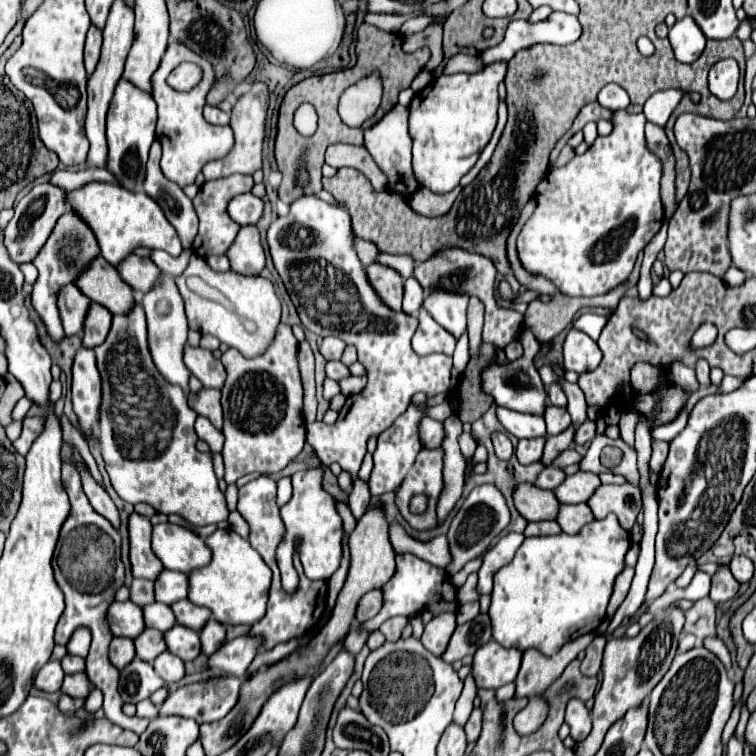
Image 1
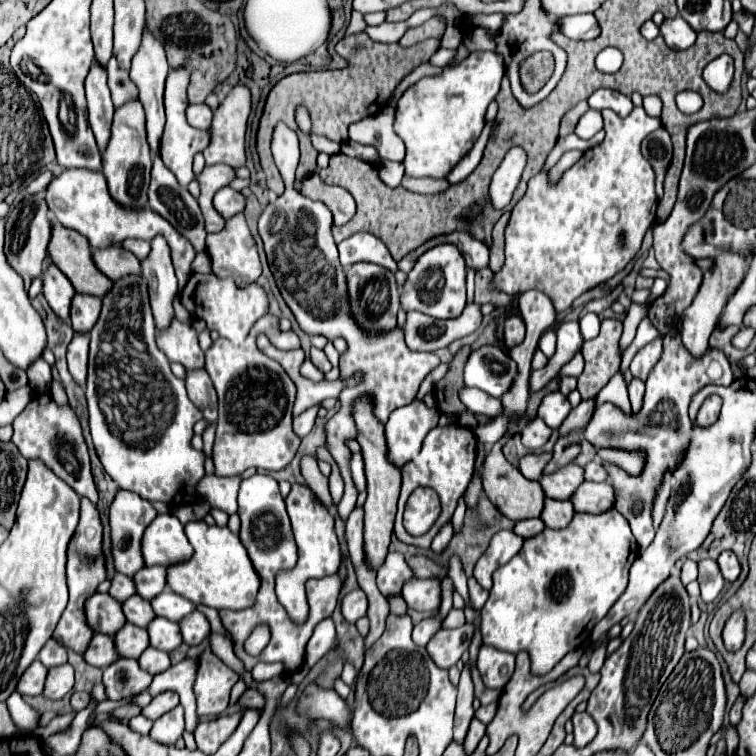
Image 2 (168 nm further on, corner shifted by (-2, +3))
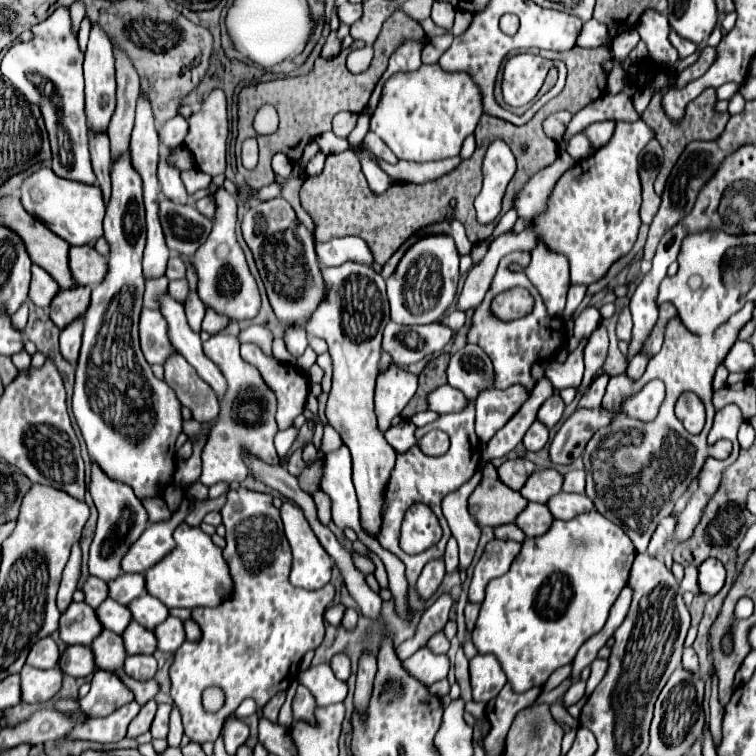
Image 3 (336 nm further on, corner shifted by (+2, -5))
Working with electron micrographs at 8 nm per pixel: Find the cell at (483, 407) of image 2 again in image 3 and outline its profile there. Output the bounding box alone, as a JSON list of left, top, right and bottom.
[428,384,468,414]

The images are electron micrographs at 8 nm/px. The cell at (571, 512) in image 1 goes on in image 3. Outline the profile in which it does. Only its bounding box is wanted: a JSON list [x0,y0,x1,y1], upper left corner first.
[516,502,554,538]

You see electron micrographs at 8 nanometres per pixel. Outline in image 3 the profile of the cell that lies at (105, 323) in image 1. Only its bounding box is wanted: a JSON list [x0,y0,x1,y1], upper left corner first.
[50,286,90,330]

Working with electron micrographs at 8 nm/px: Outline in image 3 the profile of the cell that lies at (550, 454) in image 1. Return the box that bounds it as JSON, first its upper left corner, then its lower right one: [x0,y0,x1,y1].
[578,374,608,410]

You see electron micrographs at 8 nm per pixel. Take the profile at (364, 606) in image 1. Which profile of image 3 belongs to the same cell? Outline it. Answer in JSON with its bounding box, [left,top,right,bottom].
[326,604,346,626]

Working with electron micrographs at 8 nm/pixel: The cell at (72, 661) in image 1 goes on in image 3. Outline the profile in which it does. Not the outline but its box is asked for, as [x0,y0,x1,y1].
[26,638,60,670]

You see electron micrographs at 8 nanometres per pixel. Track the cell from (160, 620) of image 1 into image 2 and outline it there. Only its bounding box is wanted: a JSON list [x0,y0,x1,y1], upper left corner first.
[122,594,154,628]

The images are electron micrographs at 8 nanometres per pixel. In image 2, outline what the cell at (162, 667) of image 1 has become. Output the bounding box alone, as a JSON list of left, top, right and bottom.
[138,648,170,674]

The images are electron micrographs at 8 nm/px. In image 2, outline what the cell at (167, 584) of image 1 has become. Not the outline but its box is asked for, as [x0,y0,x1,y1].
[132,566,166,600]

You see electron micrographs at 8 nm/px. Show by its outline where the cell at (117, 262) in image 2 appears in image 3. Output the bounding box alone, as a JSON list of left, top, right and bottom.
[70,246,108,286]

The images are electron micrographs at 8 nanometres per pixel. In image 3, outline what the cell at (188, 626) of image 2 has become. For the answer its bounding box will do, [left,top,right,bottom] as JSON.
[154,616,186,652]

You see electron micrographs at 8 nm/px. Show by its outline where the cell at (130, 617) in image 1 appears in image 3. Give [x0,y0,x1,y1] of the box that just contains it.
[60,602,104,646]

